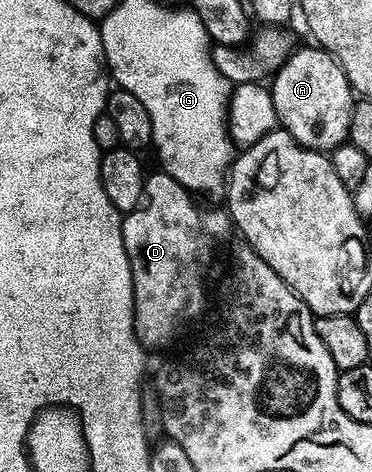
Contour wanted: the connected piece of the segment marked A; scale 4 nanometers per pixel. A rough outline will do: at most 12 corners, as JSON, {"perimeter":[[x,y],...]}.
{"perimeter":[[297,48],[270,81],[306,149],[348,141],[354,90],[332,54]]}

